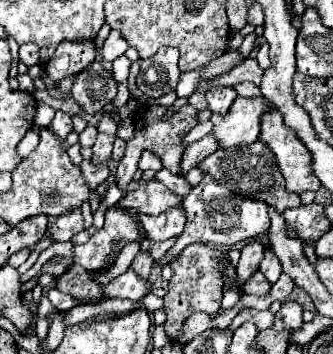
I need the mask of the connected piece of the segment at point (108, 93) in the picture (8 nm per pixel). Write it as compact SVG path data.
M95 61L87 71L75 75L75 83L71 87L71 95L75 103L87 115L95 115L117 95L117 83L113 77Z

